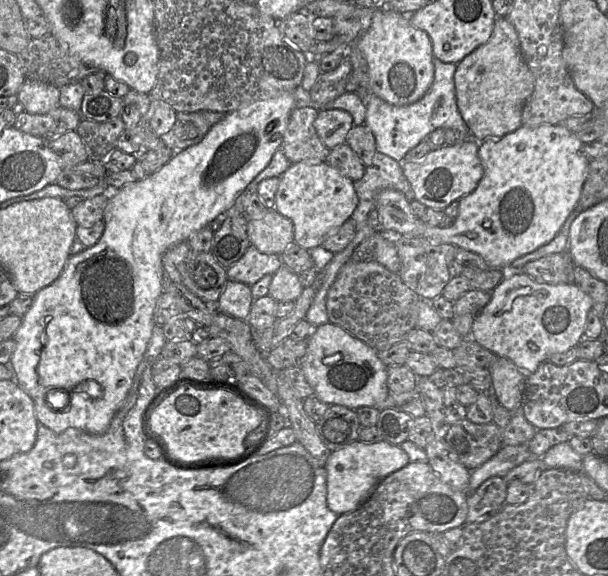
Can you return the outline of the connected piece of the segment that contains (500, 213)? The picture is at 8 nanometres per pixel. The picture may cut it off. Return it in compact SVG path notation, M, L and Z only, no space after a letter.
M563 125L520 126L501 138L479 143L484 175L477 188L459 200L459 212L449 228L428 226L410 209L410 201L397 190L382 190L376 200L382 232L391 236L423 237L433 245L451 244L480 255L491 269L508 270L517 258L550 242L577 205L588 174L589 157L584 144Z

